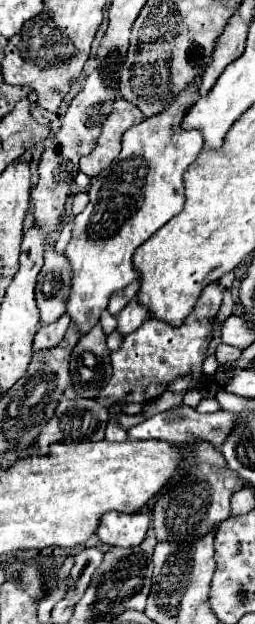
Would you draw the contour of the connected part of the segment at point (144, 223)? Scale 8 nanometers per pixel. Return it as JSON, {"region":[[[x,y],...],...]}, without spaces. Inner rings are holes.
{"region":[[[200,76],[188,84],[166,110],[144,118],[124,132],[120,156],[90,184],[90,202],[74,218],[74,236],[66,248],[66,256],[74,270],[66,312],[80,334],[86,334],[98,324],[112,292],[138,280],[138,272],[132,266],[136,248],[182,212],[182,174],[198,158],[204,148],[204,138],[200,130],[184,130],[180,120],[186,116],[192,102],[196,102],[198,90]]]}

